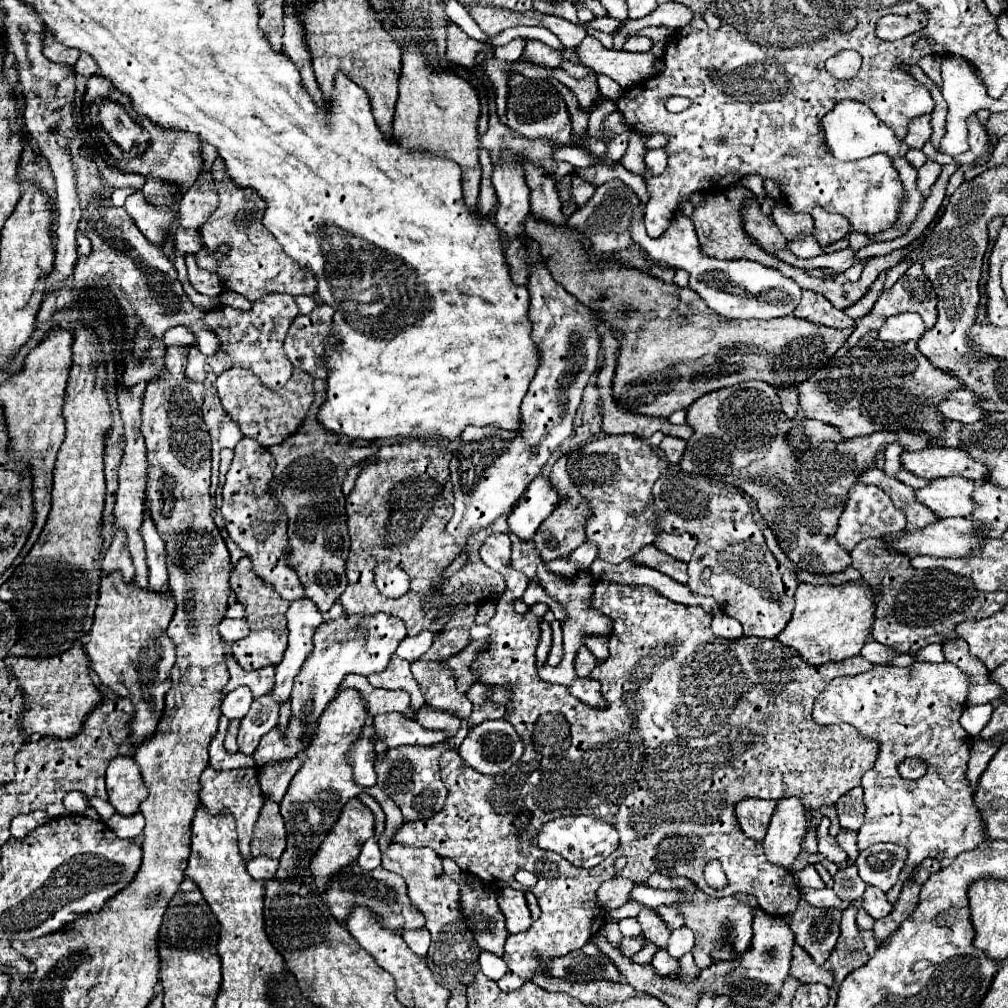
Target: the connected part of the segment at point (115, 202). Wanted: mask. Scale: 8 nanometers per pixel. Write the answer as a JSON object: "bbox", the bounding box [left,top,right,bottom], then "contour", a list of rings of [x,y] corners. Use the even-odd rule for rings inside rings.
{"bbox":[111,187,136,207],"contour":[[[132,187],[115,189],[111,196],[111,205],[113,205],[113,207],[123,207],[125,199],[135,191],[136,189]]]}

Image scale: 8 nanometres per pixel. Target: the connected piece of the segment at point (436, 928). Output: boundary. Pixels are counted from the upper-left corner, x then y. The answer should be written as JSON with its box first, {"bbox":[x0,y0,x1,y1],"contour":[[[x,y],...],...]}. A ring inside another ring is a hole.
{"bbox":[383,845,481,993],"contour":[[[391,845],[383,853],[383,867],[399,873],[409,889],[411,903],[427,917],[427,929],[431,933],[431,947],[427,953],[427,965],[435,979],[447,987],[451,993],[457,987],[469,989],[473,985],[473,977],[479,973],[477,969],[477,957],[481,953],[477,941],[473,939],[471,931],[467,929],[463,915],[459,913],[459,887],[457,883],[447,877],[441,869],[441,857],[427,847],[415,849],[407,845]]]}

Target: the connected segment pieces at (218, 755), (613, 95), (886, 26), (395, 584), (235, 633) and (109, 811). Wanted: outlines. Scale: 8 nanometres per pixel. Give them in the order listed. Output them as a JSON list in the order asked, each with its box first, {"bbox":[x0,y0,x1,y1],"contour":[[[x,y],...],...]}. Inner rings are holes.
[{"bbox":[209,725,225,771],"contour":[[[219,725],[217,733],[209,743],[209,767],[217,771],[223,771],[223,731],[225,731],[225,725]]]},{"bbox":[595,75,623,101],"contour":[[[595,75],[597,77],[597,87],[599,87],[599,95],[603,95],[605,99],[617,101],[623,95],[623,89],[619,83],[615,83],[613,79],[607,79],[605,75]]]},{"bbox":[877,15,921,41],"contour":[[[885,15],[877,21],[877,37],[883,41],[895,41],[903,35],[909,35],[921,27],[919,19],[915,17],[901,17],[901,15]]]},{"bbox":[375,563,409,599],"contour":[[[383,563],[379,565],[379,571],[375,573],[375,585],[385,597],[397,599],[407,593],[409,577],[399,567],[393,567],[391,563]]]},{"bbox":[219,619,249,641],"contour":[[[223,619],[221,623],[219,623],[219,633],[221,633],[221,637],[225,639],[225,641],[237,641],[237,639],[241,639],[241,637],[245,637],[247,633],[249,633],[249,627],[245,625],[245,621],[243,619]]]},{"bbox":[89,799,115,819],"contour":[[[89,799],[89,805],[91,805],[103,819],[109,819],[109,817],[115,813],[115,809],[113,809],[109,803],[101,801],[101,799]]]}]

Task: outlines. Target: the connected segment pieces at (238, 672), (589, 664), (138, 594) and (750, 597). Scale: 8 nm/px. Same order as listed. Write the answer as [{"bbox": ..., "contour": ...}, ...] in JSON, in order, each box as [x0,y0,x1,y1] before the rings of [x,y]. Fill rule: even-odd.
[{"bbox":[223,653,275,699],"contour":[[[231,653],[225,655],[225,663],[227,663],[231,677],[229,677],[229,683],[223,687],[223,693],[231,691],[235,687],[247,686],[251,690],[253,698],[258,699],[273,691],[273,687],[275,687],[275,667],[273,665],[261,667],[257,671],[245,671],[239,667],[239,663],[235,661],[235,657]]]},{"bbox":[575,647,595,677],"contour":[[[583,647],[581,653],[577,653],[577,661],[575,661],[577,675],[579,677],[589,677],[593,667],[595,667],[595,657],[593,657],[593,653],[587,647]]]},{"bbox":[85,573,175,745],"contour":[[[111,573],[101,579],[99,601],[95,609],[95,621],[89,631],[85,651],[91,659],[91,669],[99,675],[101,685],[109,687],[119,697],[131,697],[137,705],[137,713],[131,719],[131,741],[135,745],[153,737],[157,725],[165,713],[165,695],[171,687],[169,671],[175,663],[175,645],[167,637],[167,625],[175,613],[171,597],[137,589],[133,583],[125,583],[119,573]],[[131,677],[137,677],[139,693],[133,693]]]},{"bbox":[653,465,799,639],"contour":[[[671,465],[667,469],[667,473],[657,479],[657,483],[653,485],[653,497],[655,497],[655,509],[659,513],[659,517],[657,517],[659,531],[667,531],[667,533],[687,531],[687,533],[693,533],[699,541],[693,551],[693,557],[689,561],[687,585],[691,589],[691,593],[713,597],[725,615],[737,619],[743,625],[745,635],[761,637],[761,639],[777,637],[777,633],[781,633],[781,629],[789,623],[789,617],[793,611],[793,593],[799,583],[795,579],[795,573],[787,571],[771,555],[769,547],[765,545],[761,529],[753,521],[753,509],[749,507],[745,497],[727,487],[719,487],[709,481],[699,481],[695,475],[689,475],[683,469],[679,469],[679,465]],[[703,567],[713,569],[713,575],[707,583],[703,583],[699,579],[699,573]]]}]

